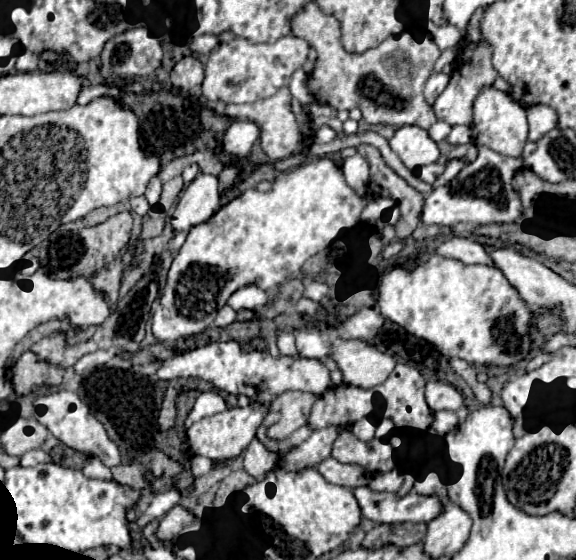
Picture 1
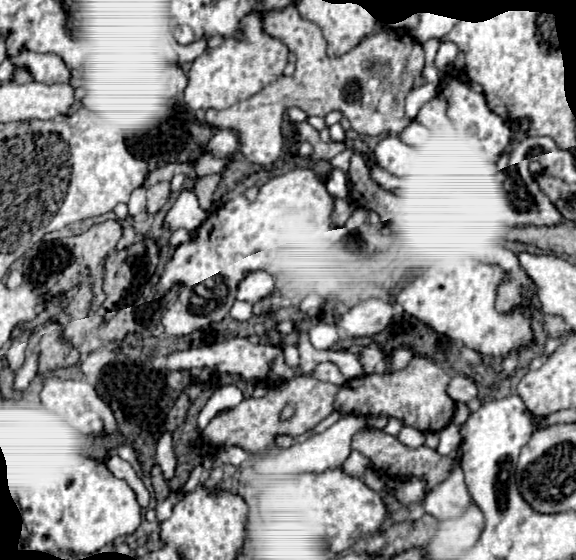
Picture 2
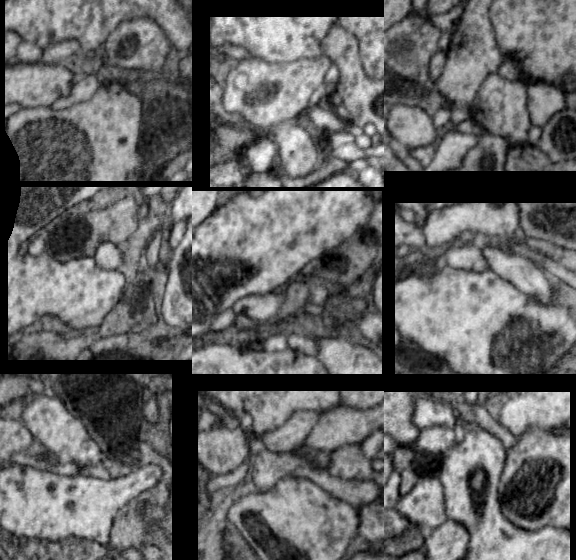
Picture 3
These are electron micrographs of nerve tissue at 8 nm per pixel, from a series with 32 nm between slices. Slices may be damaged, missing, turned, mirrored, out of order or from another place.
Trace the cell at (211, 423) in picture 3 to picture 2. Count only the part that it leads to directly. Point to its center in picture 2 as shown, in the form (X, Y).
(225, 397)

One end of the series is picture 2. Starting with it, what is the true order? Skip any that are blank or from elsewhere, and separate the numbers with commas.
2, 1, 3

